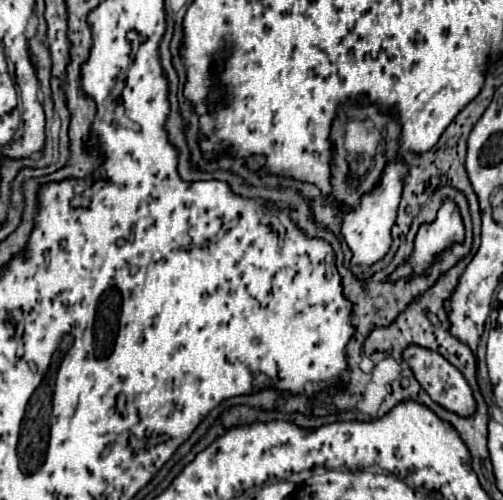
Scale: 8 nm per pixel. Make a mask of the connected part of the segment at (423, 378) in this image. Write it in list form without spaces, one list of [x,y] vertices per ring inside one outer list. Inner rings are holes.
[[[410,345],[408,349],[404,349],[404,363],[412,369],[414,377],[418,379],[418,383],[426,389],[426,393],[444,409],[454,411],[458,415],[472,415],[476,411],[476,403],[472,397],[472,389],[470,385],[464,381],[464,375],[452,365],[448,363],[440,353],[432,353],[430,349],[424,349],[420,345]]]

